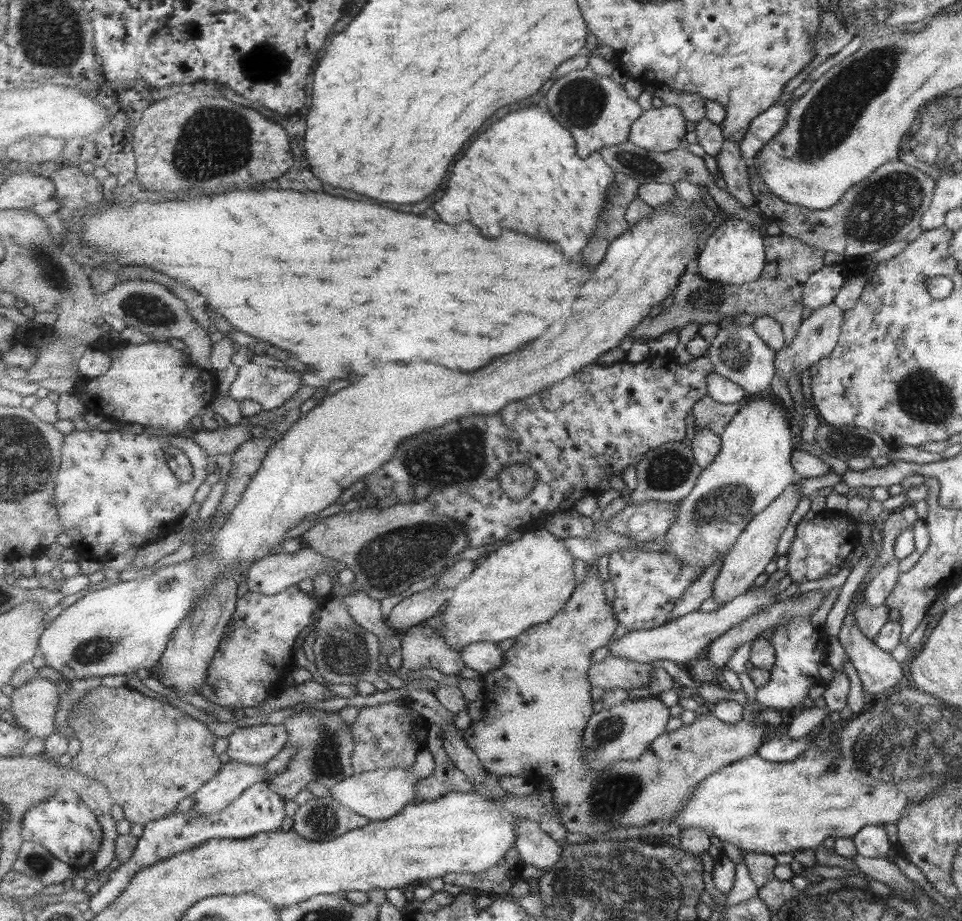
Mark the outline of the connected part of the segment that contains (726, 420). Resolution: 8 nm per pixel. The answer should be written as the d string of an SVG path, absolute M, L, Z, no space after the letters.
M707 394L704 395L694 404L695 431L712 430L717 436L721 436L740 408L740 403L722 404L712 400Z

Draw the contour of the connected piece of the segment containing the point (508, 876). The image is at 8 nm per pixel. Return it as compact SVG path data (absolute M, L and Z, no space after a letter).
M518 848L510 850L510 854L500 861L498 865L492 866L490 870L481 873L450 873L446 874L443 881L448 884L464 886L464 888L477 888L484 892L494 894L511 894L512 888L516 884L526 868L526 861L522 858Z

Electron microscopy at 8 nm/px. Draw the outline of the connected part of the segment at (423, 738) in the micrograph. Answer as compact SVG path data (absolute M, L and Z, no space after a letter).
M404 699L364 707L356 720L353 729L357 749L354 752L353 763L358 774L396 767L408 769L416 764L420 750L429 746L432 724Z

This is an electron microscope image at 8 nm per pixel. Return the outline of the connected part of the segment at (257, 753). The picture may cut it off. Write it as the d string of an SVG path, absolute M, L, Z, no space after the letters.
M287 725L240 727L230 736L228 754L234 761L265 766L290 742Z

